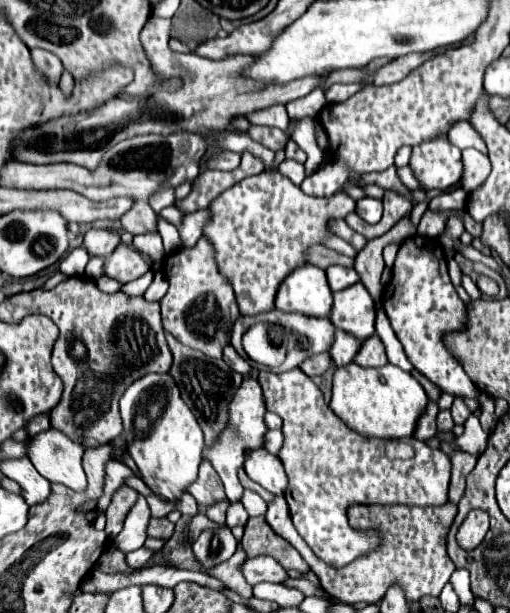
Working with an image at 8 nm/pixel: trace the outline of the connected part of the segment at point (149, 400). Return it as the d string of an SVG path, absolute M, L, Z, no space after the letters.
M145 374L121 396L119 410L123 420L123 436L127 438L127 452L139 466L143 480L153 492L179 502L187 486L197 480L203 452L203 432L197 418L183 402L175 380L171 374Z

